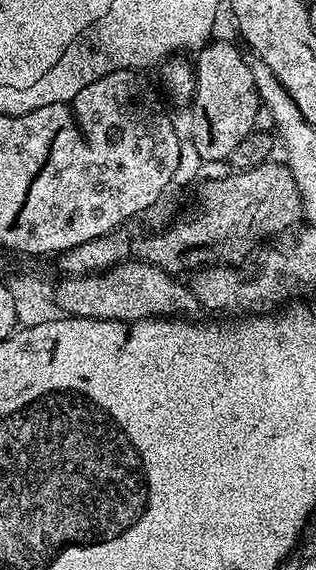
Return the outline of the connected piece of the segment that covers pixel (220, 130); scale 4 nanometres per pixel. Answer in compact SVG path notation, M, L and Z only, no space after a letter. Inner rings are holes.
M213 39L195 53L196 91L190 101L192 132L190 139L204 162L227 161L232 152L254 130L254 114L262 107L254 86L252 64L228 40Z

